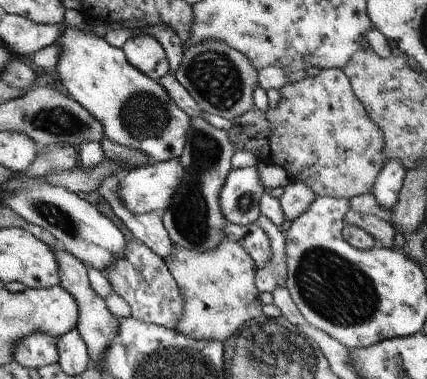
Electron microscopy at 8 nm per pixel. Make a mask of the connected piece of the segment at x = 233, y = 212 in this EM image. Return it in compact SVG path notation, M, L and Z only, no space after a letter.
M256 168L231 169L226 177L220 191L219 207L230 224L252 224L261 215L259 200L265 188Z

